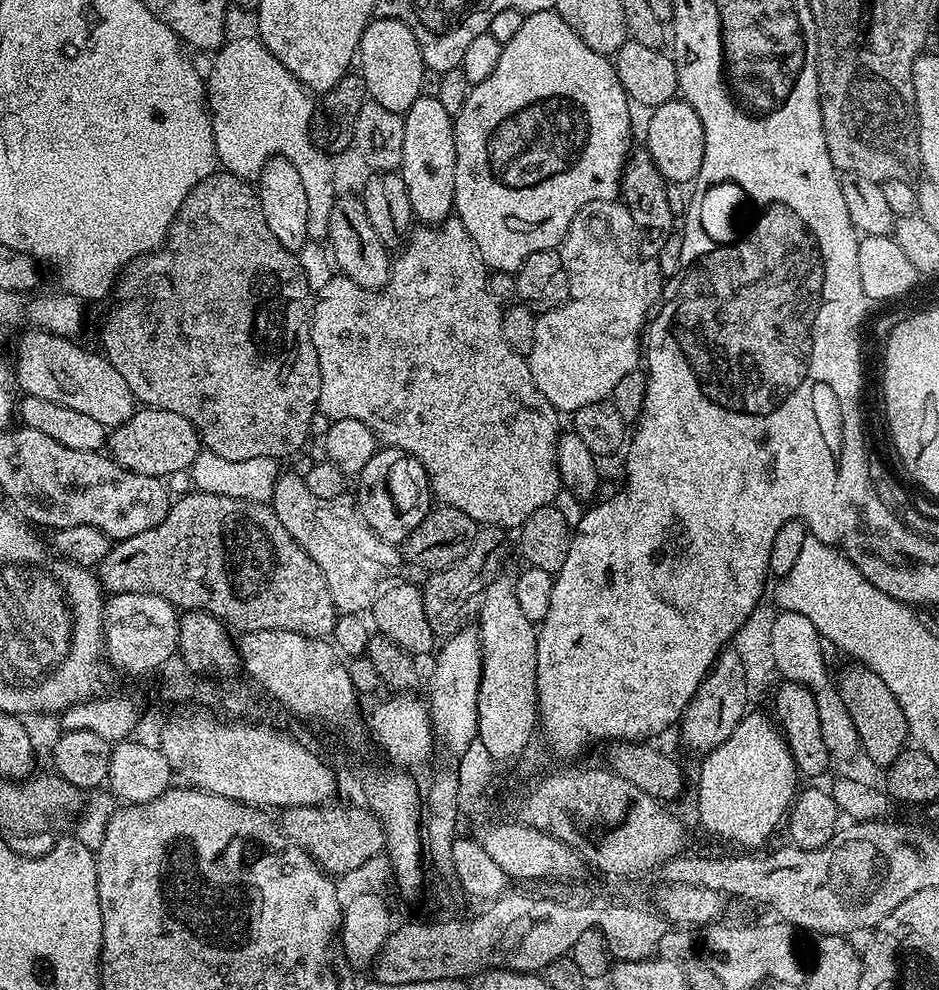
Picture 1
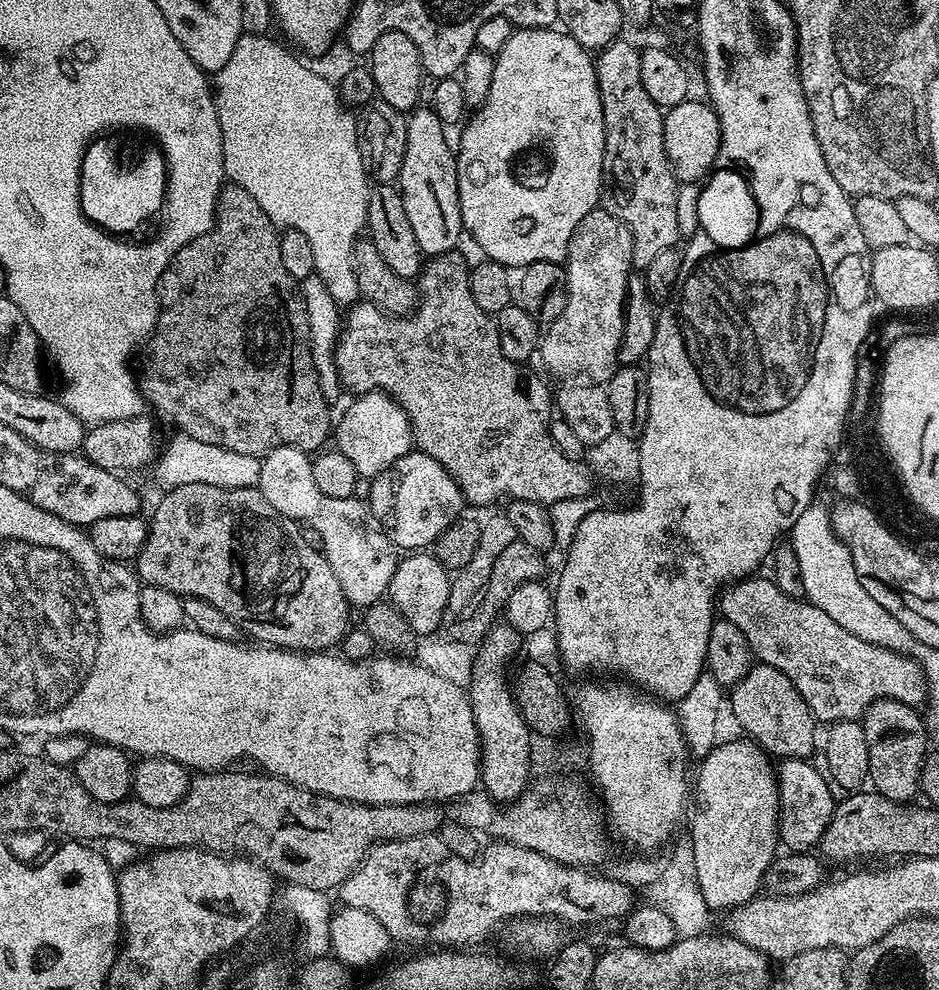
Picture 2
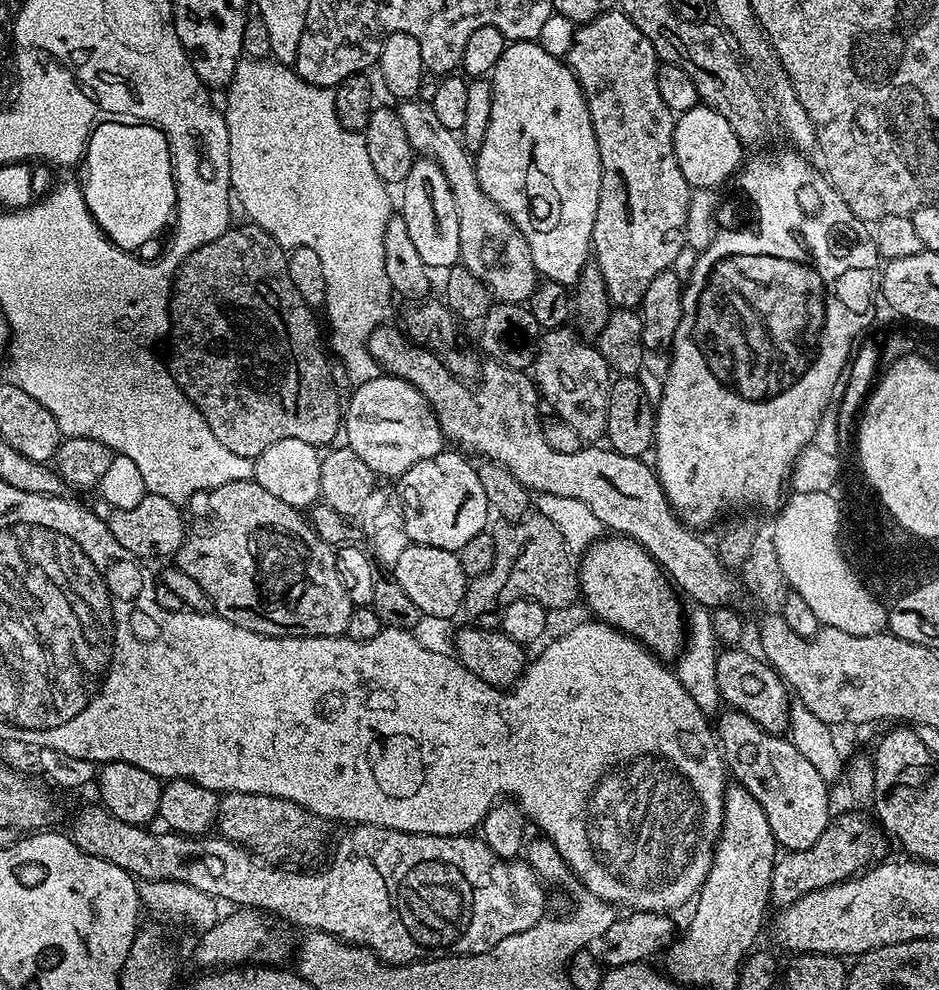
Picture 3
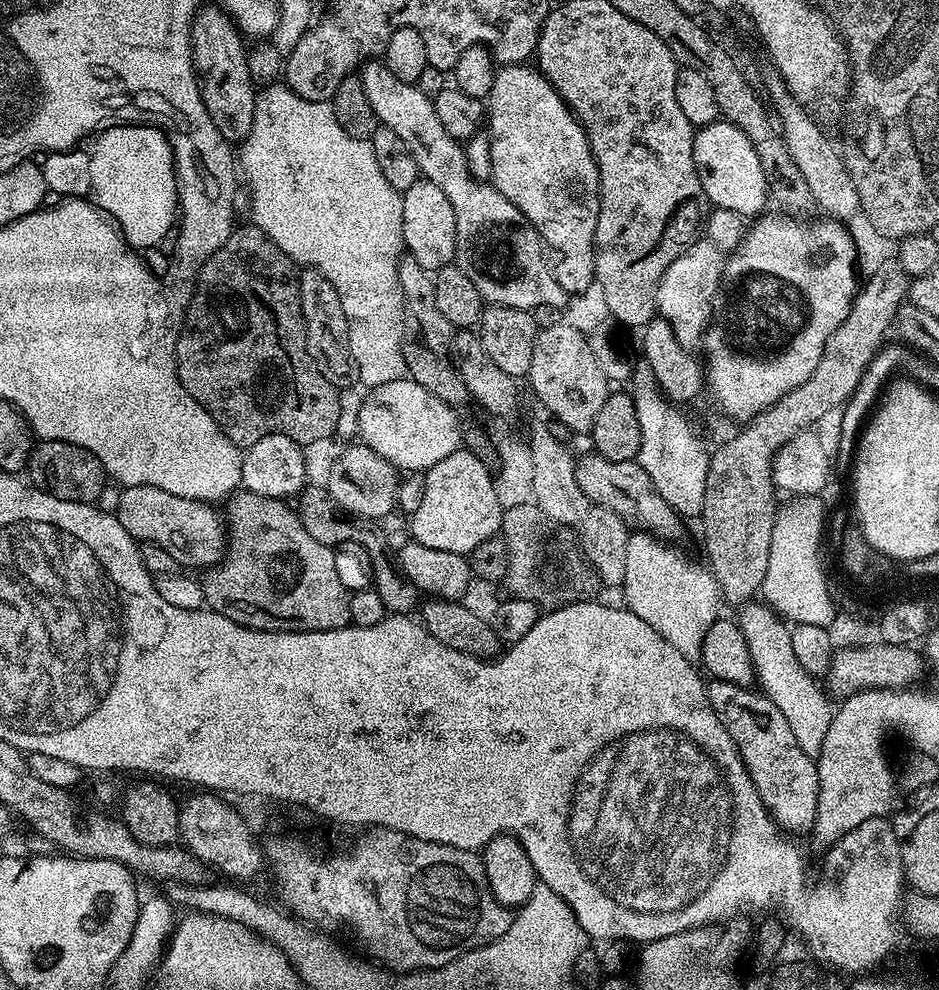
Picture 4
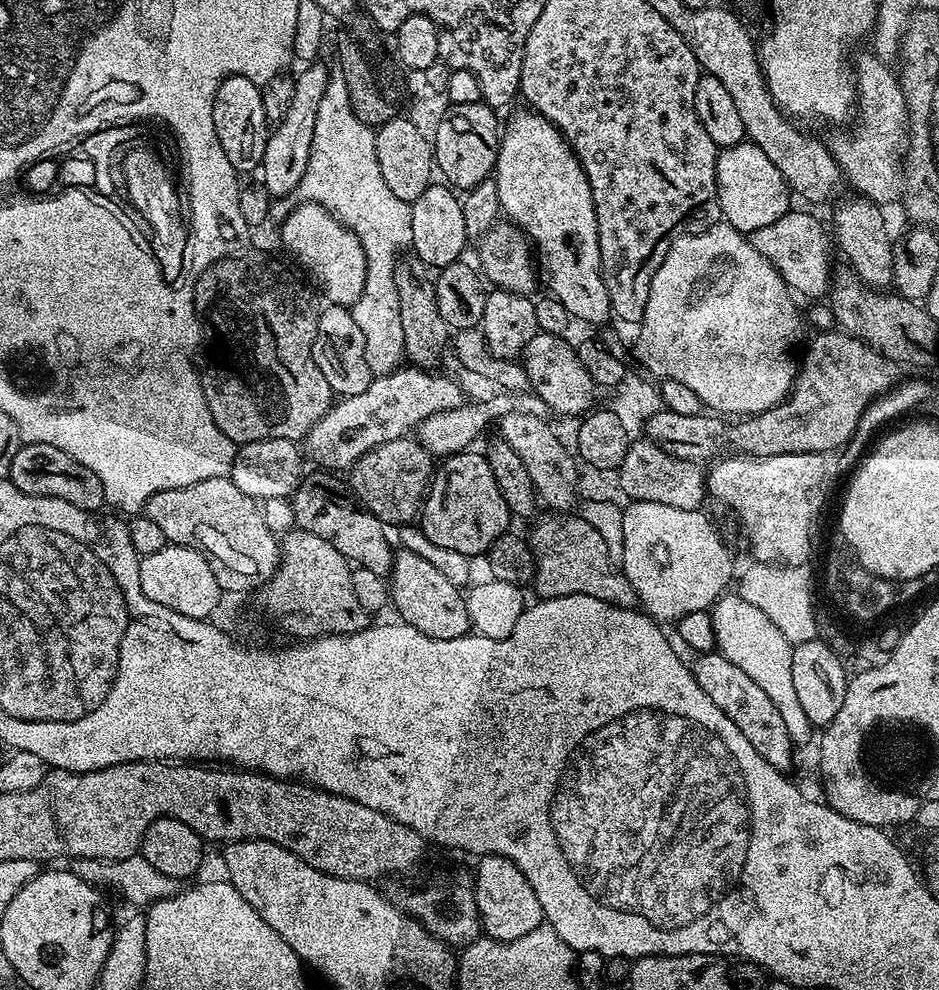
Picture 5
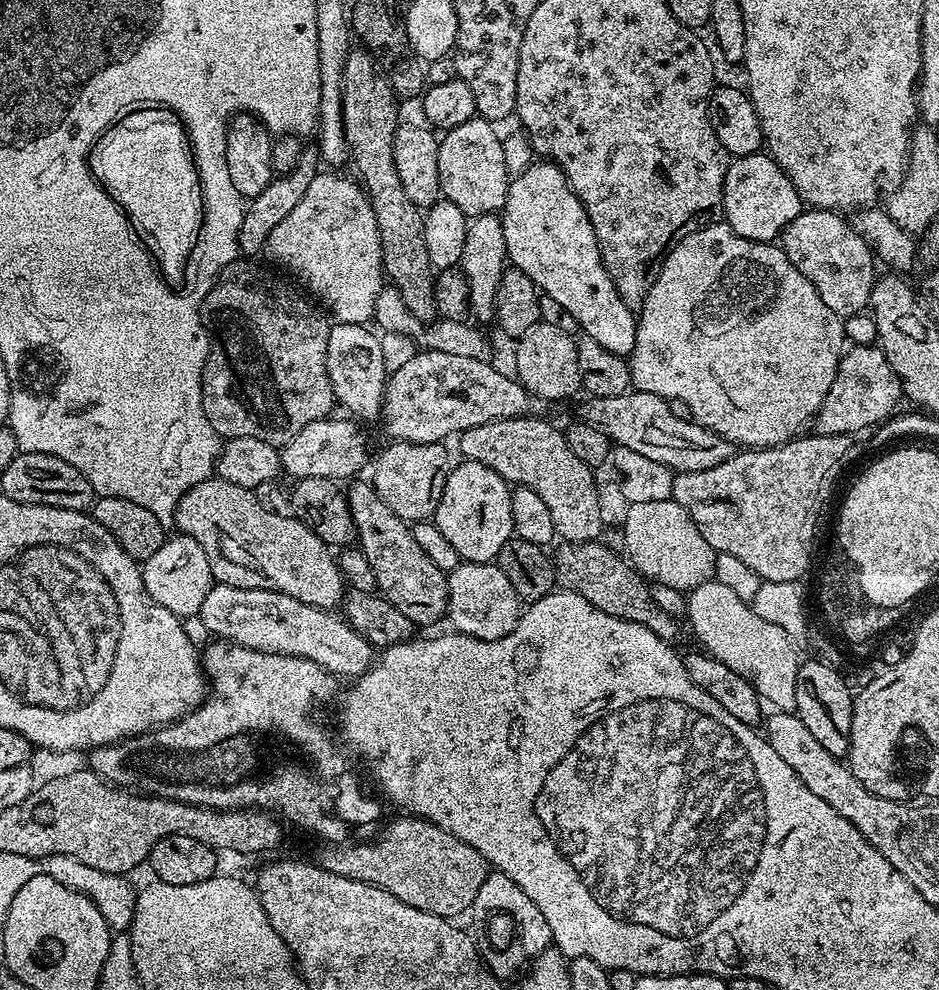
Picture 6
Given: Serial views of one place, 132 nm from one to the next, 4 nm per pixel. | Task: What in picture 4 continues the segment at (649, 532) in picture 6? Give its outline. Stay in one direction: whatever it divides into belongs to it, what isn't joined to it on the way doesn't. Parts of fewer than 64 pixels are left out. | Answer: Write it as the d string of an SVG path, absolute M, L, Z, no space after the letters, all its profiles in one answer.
M631 533L626 546L623 603L689 660L699 657L706 631L718 619L722 600L711 569L684 556L651 533Z

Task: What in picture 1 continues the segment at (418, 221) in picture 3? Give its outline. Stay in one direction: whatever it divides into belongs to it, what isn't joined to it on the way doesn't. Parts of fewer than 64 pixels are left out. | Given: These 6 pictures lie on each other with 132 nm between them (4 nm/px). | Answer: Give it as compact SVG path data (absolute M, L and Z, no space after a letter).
M437 97L419 98L414 102L414 106L410 106L410 110L403 113L404 133L402 134L402 162L398 169L400 177L406 182L406 194L410 194L410 206L412 207L413 217L420 222L443 222L453 215L456 195L454 194L454 174L456 173L456 125L453 116L442 106L442 102L438 102Z

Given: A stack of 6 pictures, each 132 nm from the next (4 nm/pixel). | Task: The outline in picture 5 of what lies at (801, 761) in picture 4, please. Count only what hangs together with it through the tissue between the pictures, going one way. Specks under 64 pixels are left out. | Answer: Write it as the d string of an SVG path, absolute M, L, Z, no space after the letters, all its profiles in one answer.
M718 650L711 652L701 652L695 657L696 661L691 661L690 667L692 676L706 690L706 698L742 730L742 735L749 740L750 746L770 762L778 771L787 773L788 767L792 764L792 748L794 742L790 738L784 725L782 714L778 714L778 709L774 702L770 702L770 697L762 691L762 686L757 686L740 667L734 666L730 658L726 658Z

